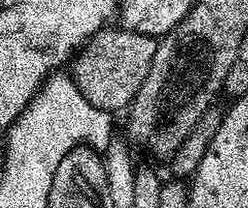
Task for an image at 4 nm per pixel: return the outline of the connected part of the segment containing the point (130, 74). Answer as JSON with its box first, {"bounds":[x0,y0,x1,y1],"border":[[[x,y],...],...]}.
{"bounds":[72,27,157,114],"border":[[[119,27],[102,28],[72,58],[72,82],[76,84],[78,91],[82,91],[82,95],[86,95],[95,109],[104,109],[110,114],[115,114],[116,109],[127,110],[150,71],[156,43],[157,38],[150,35],[138,35]]]}

